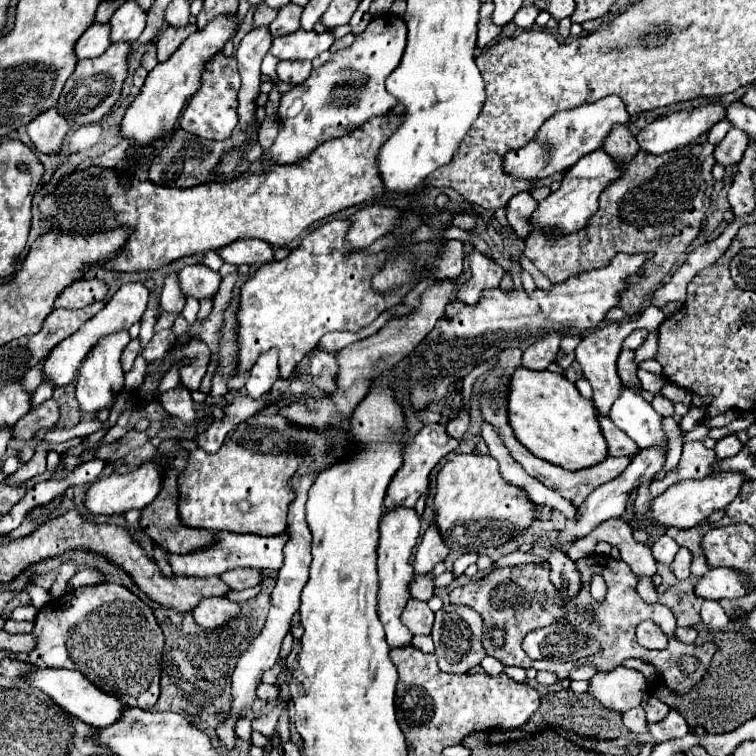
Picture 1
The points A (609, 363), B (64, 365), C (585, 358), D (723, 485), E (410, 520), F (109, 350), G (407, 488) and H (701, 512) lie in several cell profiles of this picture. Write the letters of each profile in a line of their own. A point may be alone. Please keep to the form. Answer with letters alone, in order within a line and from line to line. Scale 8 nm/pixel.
A C
B
D H
E
F
G

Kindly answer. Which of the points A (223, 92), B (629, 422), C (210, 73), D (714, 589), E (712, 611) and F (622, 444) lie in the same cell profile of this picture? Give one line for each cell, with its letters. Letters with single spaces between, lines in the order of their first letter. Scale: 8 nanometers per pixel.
A C
B
D
E
F

